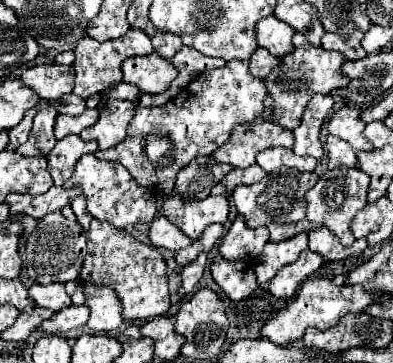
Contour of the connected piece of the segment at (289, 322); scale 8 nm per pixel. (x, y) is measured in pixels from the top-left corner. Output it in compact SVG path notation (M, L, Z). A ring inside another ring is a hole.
M327 278L323 280L309 280L305 282L295 300L285 306L283 310L279 310L269 322L263 324L261 328L261 336L271 340L277 346L287 346L289 342L295 342L303 336L305 328L317 328L317 330L327 330L331 326L337 324L339 318L343 318L349 312L363 312L365 306L373 304L377 298L377 294L367 294L363 290L363 286L347 286L347 284L335 284Z

